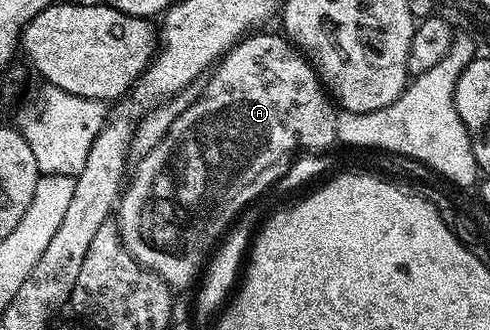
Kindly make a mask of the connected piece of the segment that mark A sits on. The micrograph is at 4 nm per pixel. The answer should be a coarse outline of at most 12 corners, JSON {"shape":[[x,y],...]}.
{"shape":[[287,37],[220,59],[120,195],[177,291],[338,110]]}

